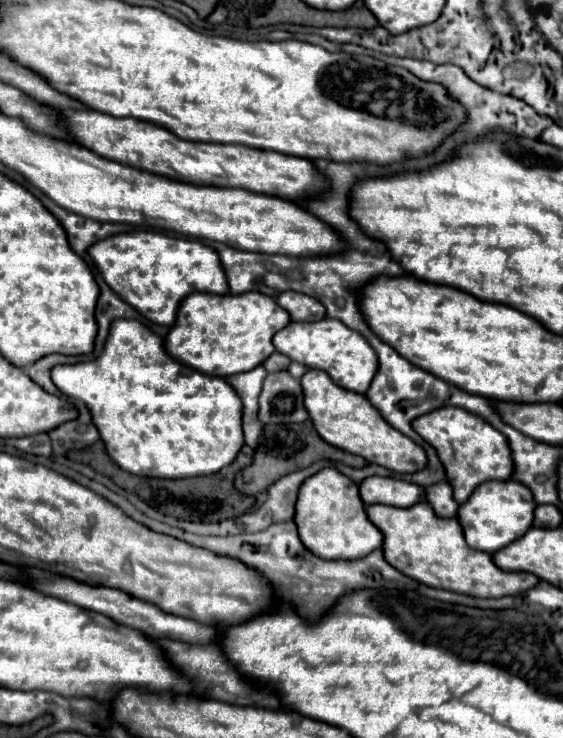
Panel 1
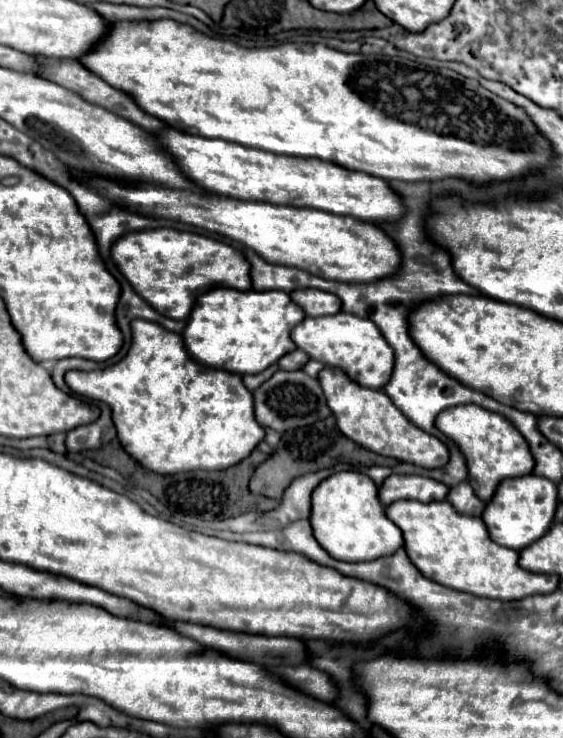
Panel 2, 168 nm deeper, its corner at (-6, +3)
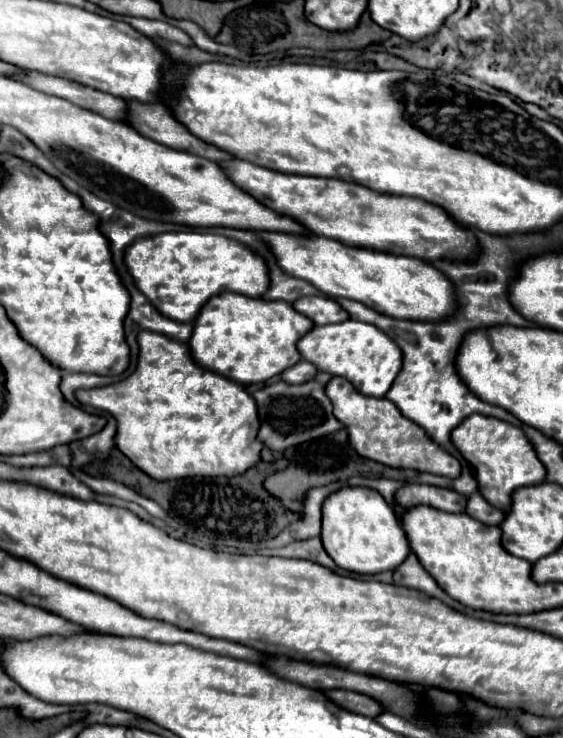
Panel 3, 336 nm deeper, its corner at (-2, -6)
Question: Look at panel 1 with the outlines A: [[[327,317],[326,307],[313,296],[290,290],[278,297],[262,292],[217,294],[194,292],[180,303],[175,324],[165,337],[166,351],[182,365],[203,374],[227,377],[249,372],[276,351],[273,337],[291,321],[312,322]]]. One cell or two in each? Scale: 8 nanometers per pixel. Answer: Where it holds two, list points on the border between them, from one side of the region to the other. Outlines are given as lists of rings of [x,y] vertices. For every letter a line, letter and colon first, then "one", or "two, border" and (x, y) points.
A: two, border (275, 297), (274, 299), (289, 315), (291, 320)

